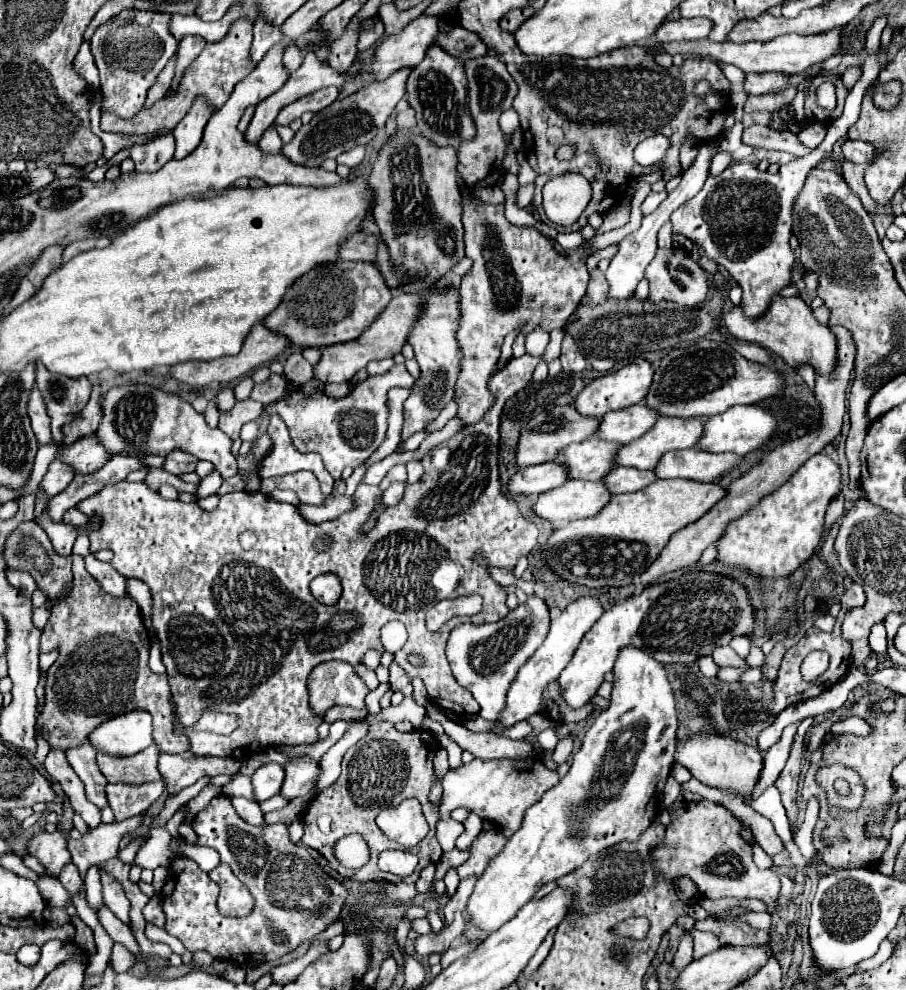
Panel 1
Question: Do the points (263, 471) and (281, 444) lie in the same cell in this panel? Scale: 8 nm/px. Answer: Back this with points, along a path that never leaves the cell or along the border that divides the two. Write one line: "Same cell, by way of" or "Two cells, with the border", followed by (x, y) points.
Same cell, by way of (275, 461)

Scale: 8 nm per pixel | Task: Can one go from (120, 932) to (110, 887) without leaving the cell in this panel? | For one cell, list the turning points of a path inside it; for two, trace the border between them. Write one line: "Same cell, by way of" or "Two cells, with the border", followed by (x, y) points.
Two cells, with the border (104, 904), (107, 906), (107, 909), (111, 910), (111, 913), (115, 914), (115, 917), (118, 917), (124, 924), (131, 927)

